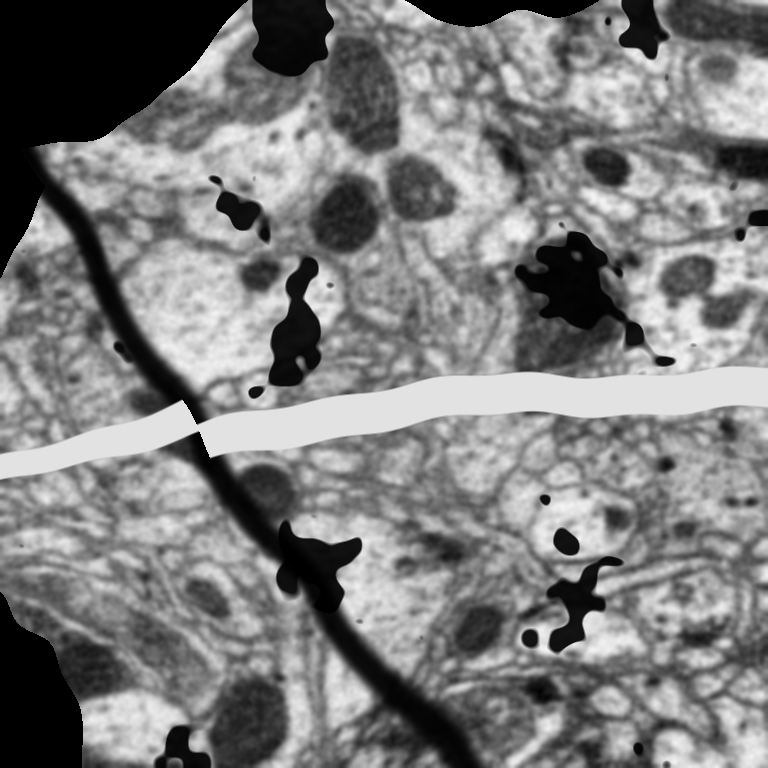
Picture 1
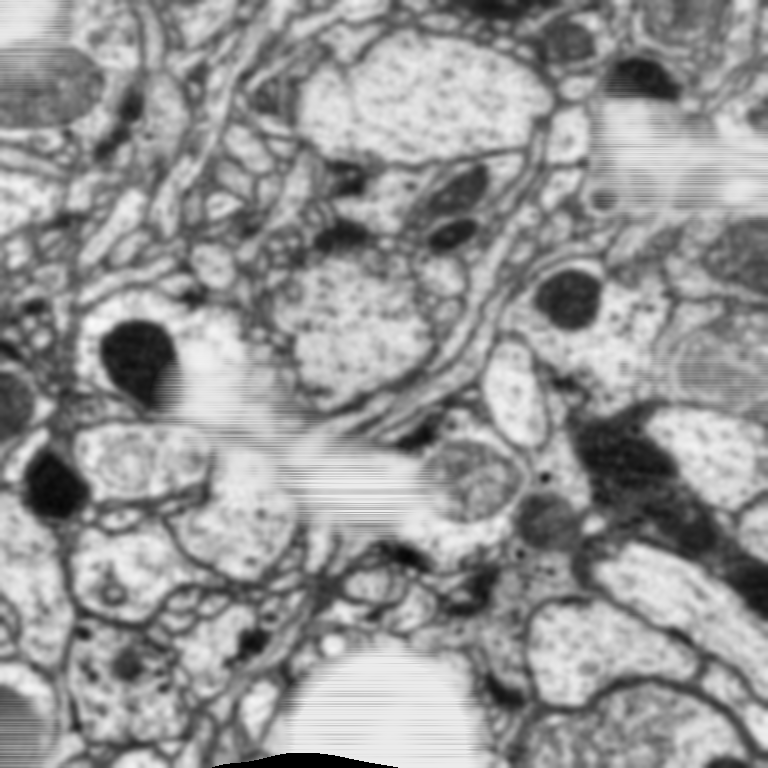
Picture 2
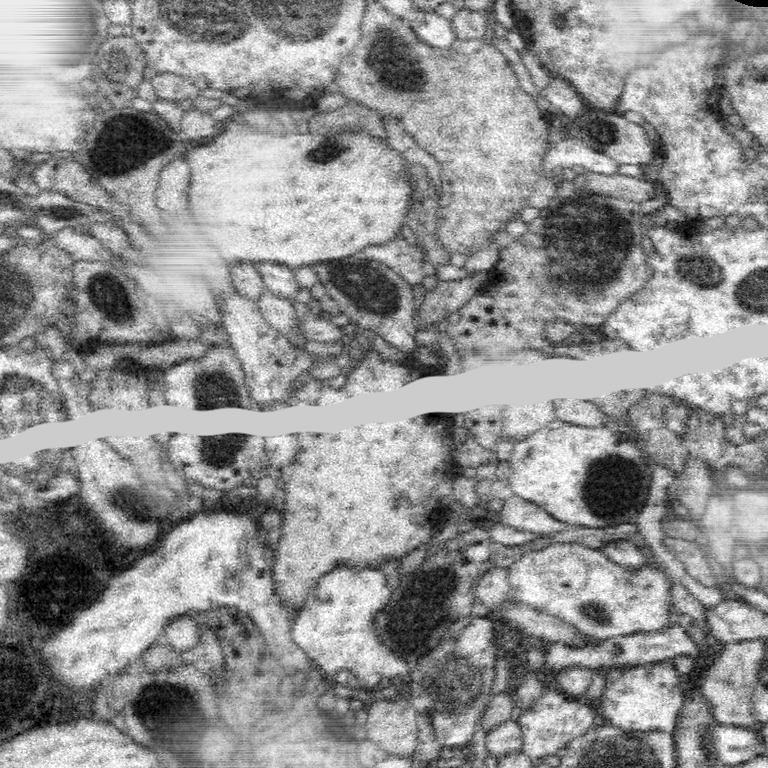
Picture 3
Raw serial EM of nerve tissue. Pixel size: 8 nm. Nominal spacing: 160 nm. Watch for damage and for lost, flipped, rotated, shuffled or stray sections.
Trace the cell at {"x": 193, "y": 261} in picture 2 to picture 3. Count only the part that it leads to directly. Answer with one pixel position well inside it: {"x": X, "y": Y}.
{"x": 531, "y": 410}

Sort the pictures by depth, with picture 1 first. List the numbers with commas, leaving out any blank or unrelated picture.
1, 3, 2

